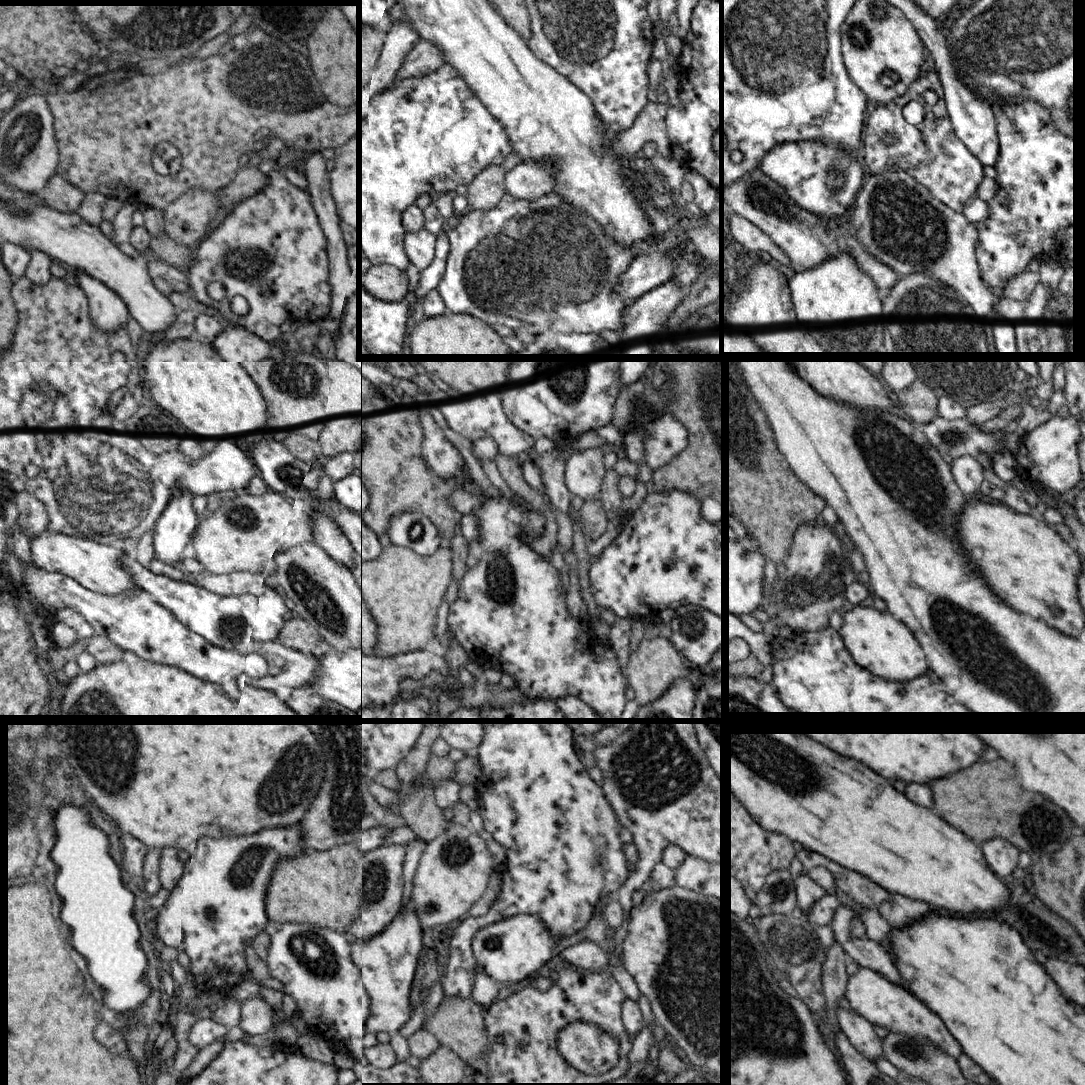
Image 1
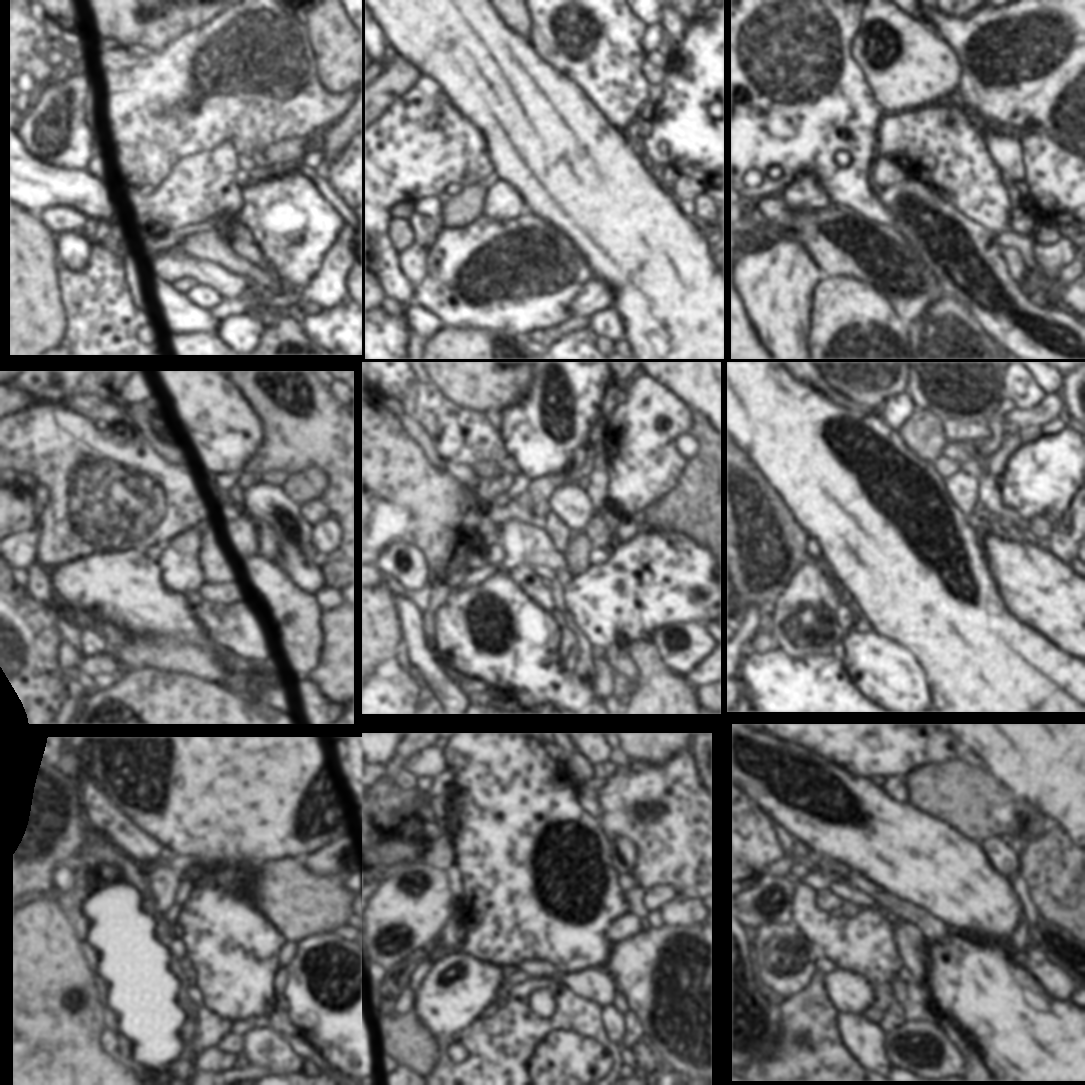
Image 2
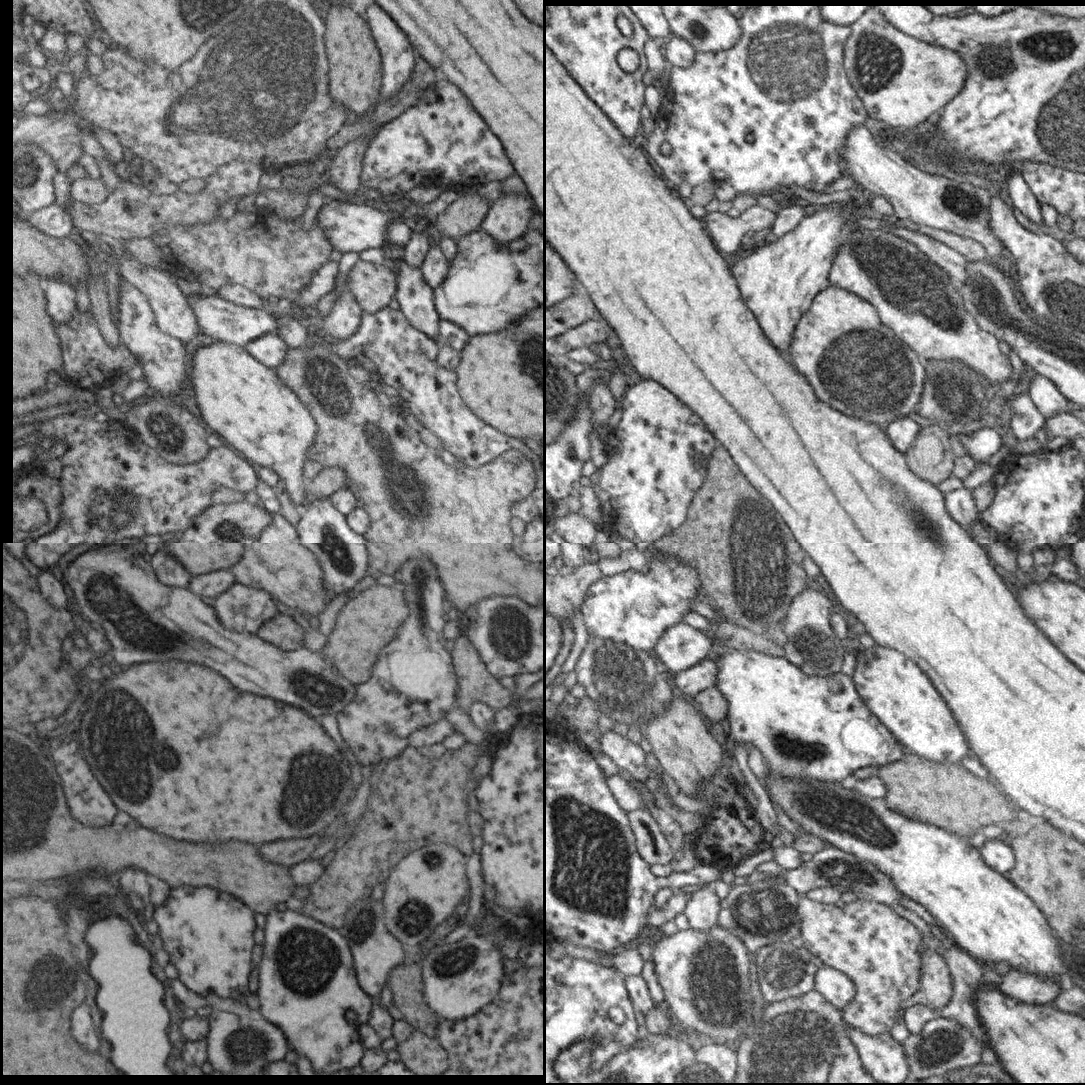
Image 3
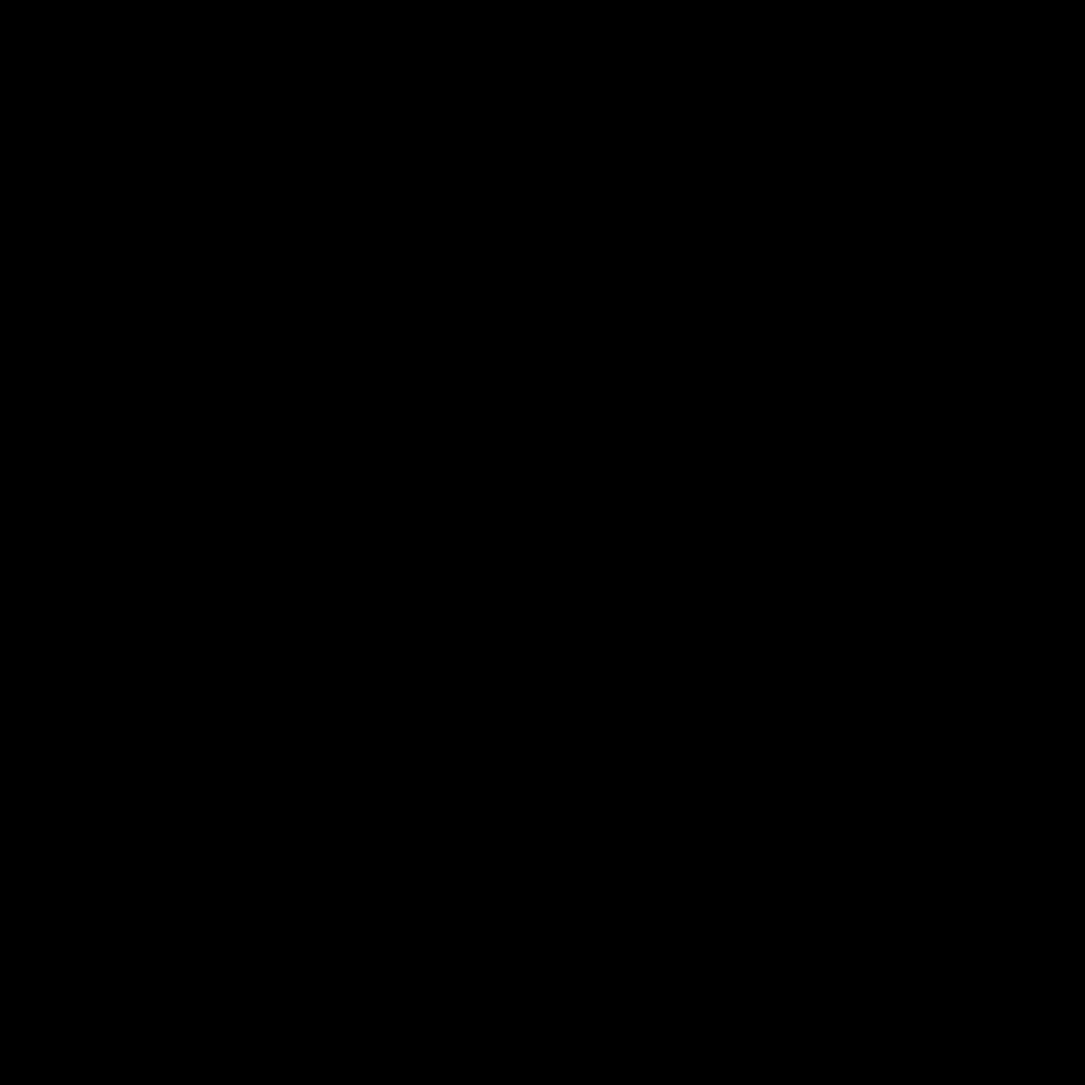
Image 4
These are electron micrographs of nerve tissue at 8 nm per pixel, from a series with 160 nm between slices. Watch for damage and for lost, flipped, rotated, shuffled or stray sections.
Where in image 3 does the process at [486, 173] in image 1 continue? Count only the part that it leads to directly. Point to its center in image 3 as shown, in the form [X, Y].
[466, 215]

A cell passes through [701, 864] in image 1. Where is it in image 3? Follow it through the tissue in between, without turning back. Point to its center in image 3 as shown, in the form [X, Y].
[702, 910]

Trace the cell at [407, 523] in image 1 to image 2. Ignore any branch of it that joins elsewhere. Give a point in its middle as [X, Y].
[409, 566]

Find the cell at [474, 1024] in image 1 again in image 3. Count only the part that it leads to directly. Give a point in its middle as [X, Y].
[406, 983]

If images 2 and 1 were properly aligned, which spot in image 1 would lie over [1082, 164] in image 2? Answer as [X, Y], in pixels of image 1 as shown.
[1066, 160]

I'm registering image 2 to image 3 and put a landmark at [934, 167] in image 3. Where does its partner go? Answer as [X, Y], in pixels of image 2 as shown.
[937, 158]

